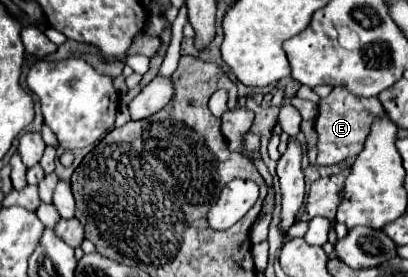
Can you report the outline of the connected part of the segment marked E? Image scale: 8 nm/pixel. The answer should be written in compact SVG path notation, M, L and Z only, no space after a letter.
M336 86L326 98L318 102L318 116L314 128L318 132L318 164L334 164L348 156L358 156L366 136L370 134L370 126L376 118L384 116L384 108L378 98L358 98L350 94L344 86Z

